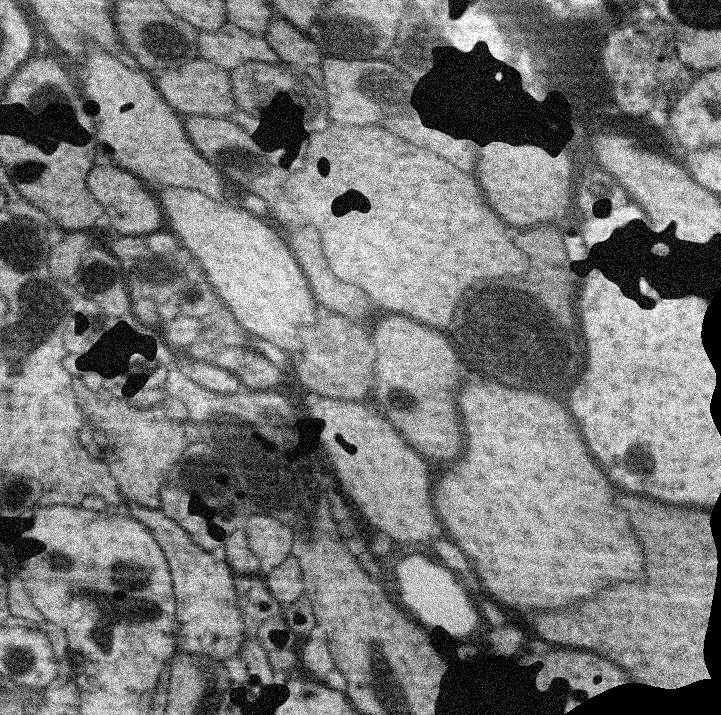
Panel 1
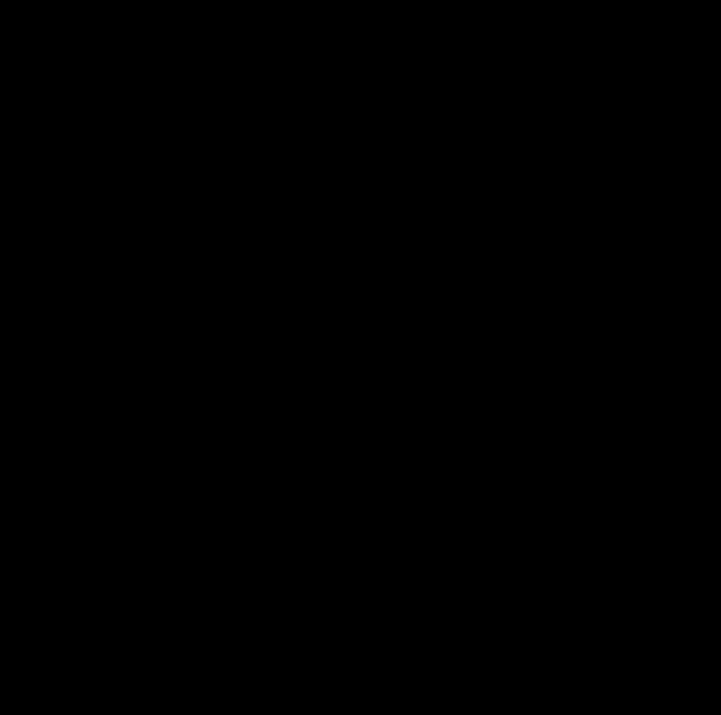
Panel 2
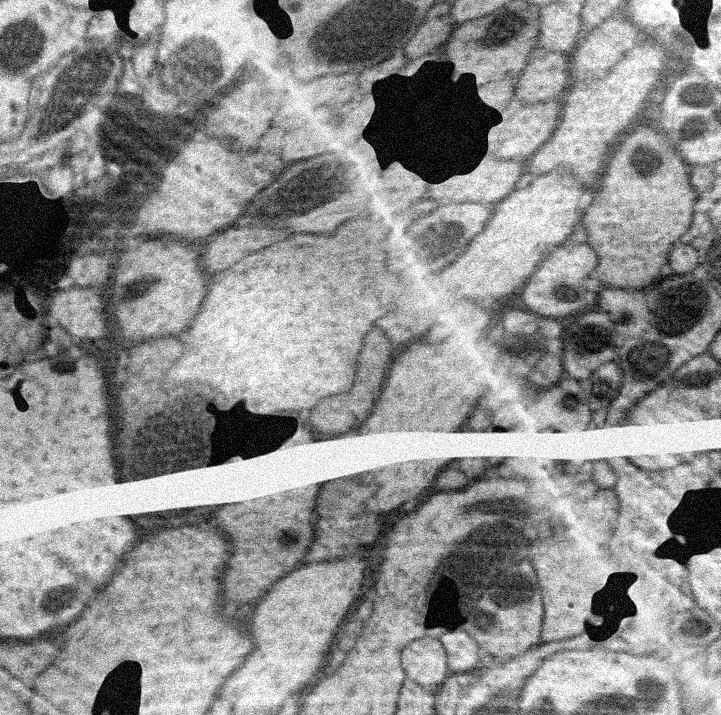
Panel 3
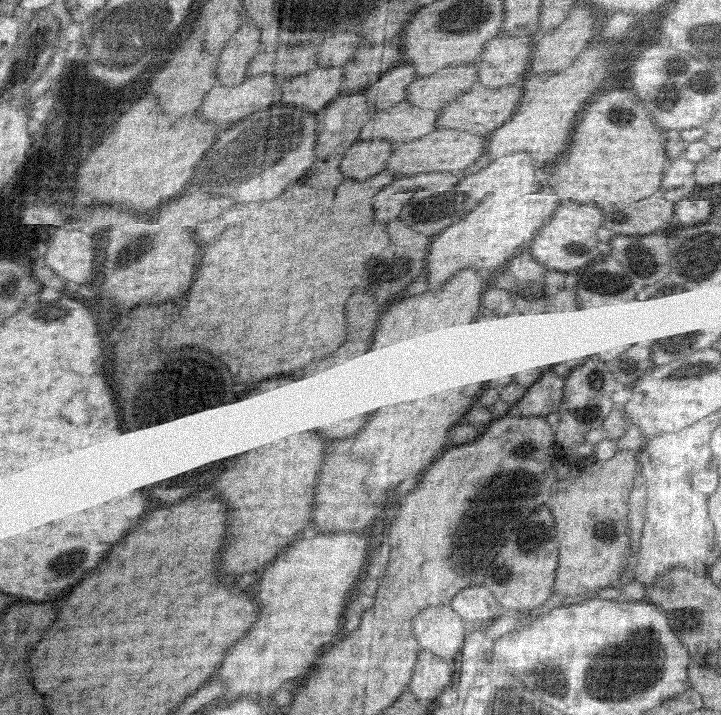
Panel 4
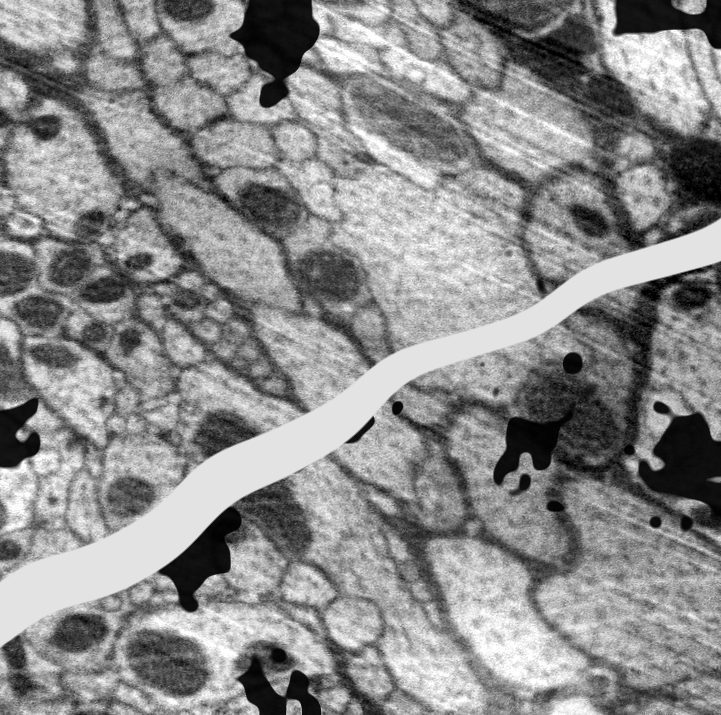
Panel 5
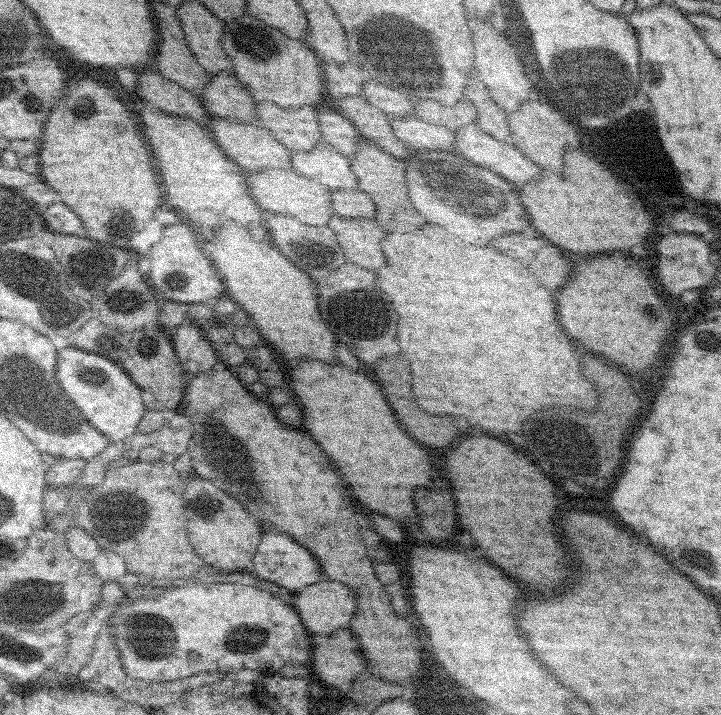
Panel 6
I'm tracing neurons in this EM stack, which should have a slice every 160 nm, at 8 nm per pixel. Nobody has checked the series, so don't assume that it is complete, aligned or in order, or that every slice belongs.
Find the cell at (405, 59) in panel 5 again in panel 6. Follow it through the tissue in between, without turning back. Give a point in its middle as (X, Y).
(502, 158)

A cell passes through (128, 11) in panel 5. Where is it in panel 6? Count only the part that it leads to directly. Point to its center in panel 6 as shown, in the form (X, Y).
(202, 30)

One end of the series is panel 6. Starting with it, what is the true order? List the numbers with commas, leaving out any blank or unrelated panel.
6, 5, 4, 3, 1

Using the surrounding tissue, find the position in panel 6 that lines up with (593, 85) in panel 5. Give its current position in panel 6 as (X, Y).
(641, 164)

